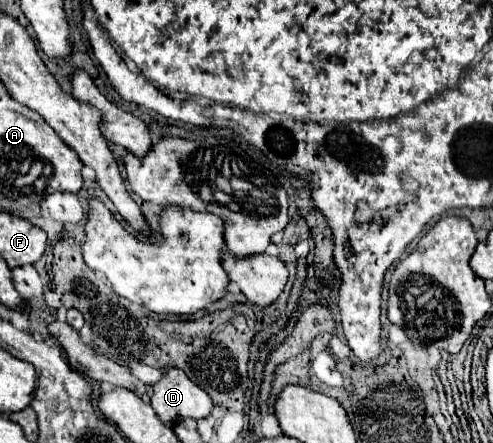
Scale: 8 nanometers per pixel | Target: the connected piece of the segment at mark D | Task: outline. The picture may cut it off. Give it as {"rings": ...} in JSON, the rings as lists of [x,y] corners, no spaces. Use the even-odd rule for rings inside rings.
{"rings":[[[166,367],[162,379],[152,385],[150,403],[164,423],[174,423],[184,417],[202,419],[212,411],[210,395],[176,367]]]}

